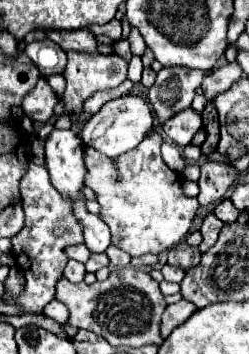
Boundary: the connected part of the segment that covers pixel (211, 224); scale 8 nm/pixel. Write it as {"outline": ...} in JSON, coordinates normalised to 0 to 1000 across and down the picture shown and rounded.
{"outline":[[[839,602],[823,619],[815,619],[815,636],[807,636],[807,664],[815,664],[815,681],[799,692],[799,709],[823,715],[839,698],[855,698],[855,686],[871,681],[871,664],[896,641],[896,624],[871,619],[863,602]]]}

